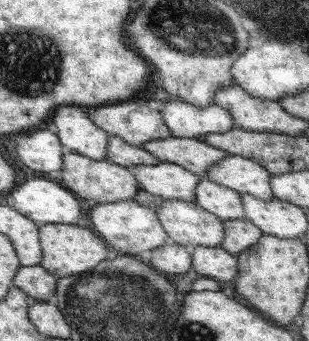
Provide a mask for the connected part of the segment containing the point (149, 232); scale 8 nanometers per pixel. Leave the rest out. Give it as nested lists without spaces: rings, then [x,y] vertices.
[[[133,200],[105,204],[97,203],[95,208],[91,209],[89,216],[95,232],[113,250],[117,250],[120,256],[125,254],[125,256],[133,257],[134,255],[139,255],[144,250],[152,251],[171,243],[169,235],[158,219],[158,213]]]

